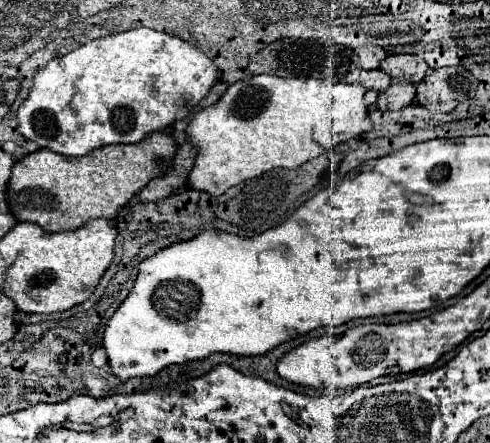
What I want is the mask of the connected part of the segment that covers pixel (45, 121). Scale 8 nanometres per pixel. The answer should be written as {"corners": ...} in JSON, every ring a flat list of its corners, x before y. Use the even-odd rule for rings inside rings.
{"corners":[[152,28,110,34,86,42,60,60,54,58,38,70,30,96,18,110,18,128,26,140,64,156,84,156,108,144,136,144,146,136,186,118,190,110,208,96,216,78,218,68,214,62,196,46,176,36]]}

